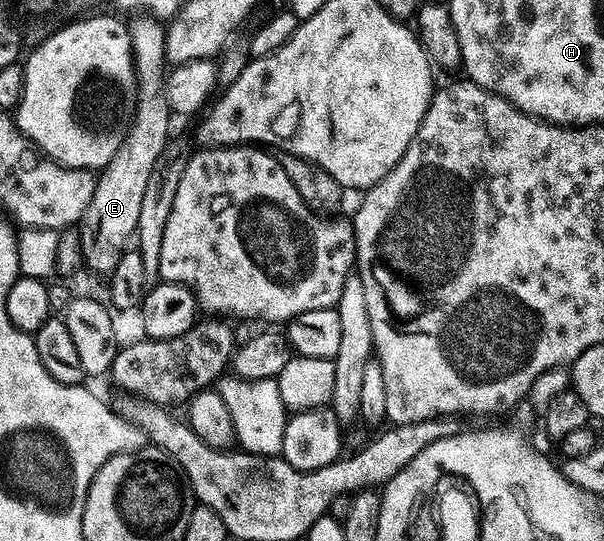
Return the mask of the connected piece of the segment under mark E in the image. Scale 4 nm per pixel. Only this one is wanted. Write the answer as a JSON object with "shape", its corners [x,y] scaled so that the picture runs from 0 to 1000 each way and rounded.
{"shape":[[[230,174],[228,194],[219,222],[215,248],[192,290],[161,325],[152,372],[136,396],[136,479],[162,508],[180,510],[199,490],[199,475],[217,455],[232,409],[232,379],[238,372],[238,349],[257,329],[262,292],[275,279],[281,257],[285,207],[275,192],[273,174]]]}

